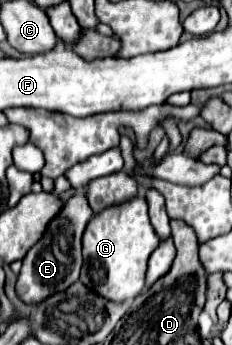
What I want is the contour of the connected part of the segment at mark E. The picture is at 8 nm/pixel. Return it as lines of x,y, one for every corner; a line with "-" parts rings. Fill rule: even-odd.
86,189
76,191
68,201
64,201
62,209
56,213
56,217
48,223
42,239
28,251
28,255
22,259
22,271
16,281
16,293
18,297
28,305
40,305
54,293
66,291
72,283
80,279
80,269
84,263
82,257
82,235
90,219
94,217
94,211
88,203

